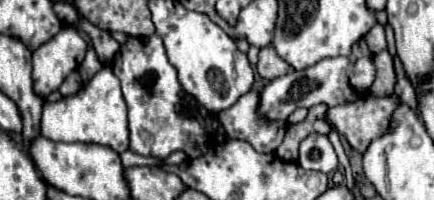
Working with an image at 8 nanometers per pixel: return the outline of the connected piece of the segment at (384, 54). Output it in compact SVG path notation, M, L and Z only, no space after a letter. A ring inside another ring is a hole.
M382 50L380 54L374 56L374 64L376 64L376 80L370 88L372 96L390 96L394 94L396 88L396 70L394 70L394 58L388 50Z

